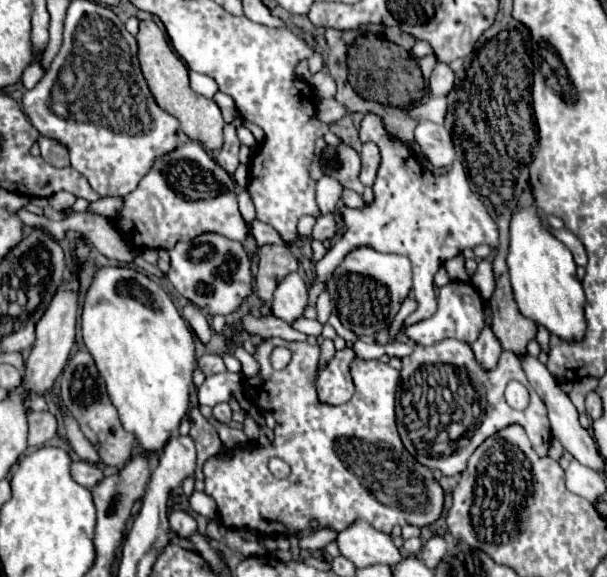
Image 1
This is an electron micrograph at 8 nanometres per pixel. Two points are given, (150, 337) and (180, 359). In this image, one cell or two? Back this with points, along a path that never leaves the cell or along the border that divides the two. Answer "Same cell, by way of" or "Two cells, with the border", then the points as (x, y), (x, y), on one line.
Same cell, by way of (165, 349)

